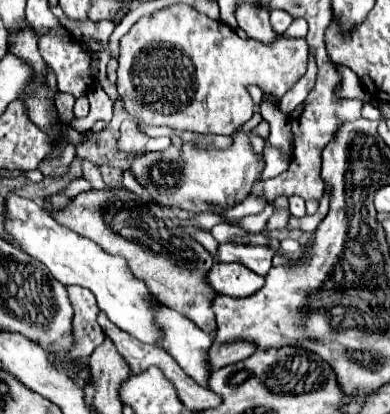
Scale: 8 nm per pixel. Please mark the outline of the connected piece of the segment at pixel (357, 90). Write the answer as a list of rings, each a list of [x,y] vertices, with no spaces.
[[[338,65],[338,69],[340,69],[340,73],[342,73],[342,85],[337,88],[336,95],[340,98],[358,98],[364,102],[370,102],[372,97],[370,97],[370,93],[362,87],[358,75],[356,75],[352,69],[342,67],[342,65]]]

